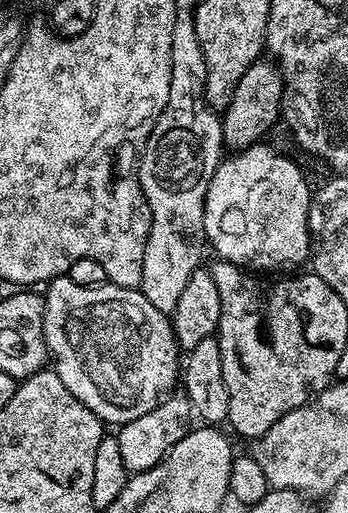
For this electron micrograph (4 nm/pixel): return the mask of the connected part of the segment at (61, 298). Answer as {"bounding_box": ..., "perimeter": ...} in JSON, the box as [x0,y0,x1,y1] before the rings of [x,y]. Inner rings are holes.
{"bounding_box":[43,274,180,425],"perimeter":[[[67,274],[49,280],[44,291],[43,333],[54,370],[78,401],[82,401],[101,422],[123,425],[156,407],[180,375],[180,346],[165,312],[151,305],[137,288],[116,284],[94,287],[78,285]]]}

